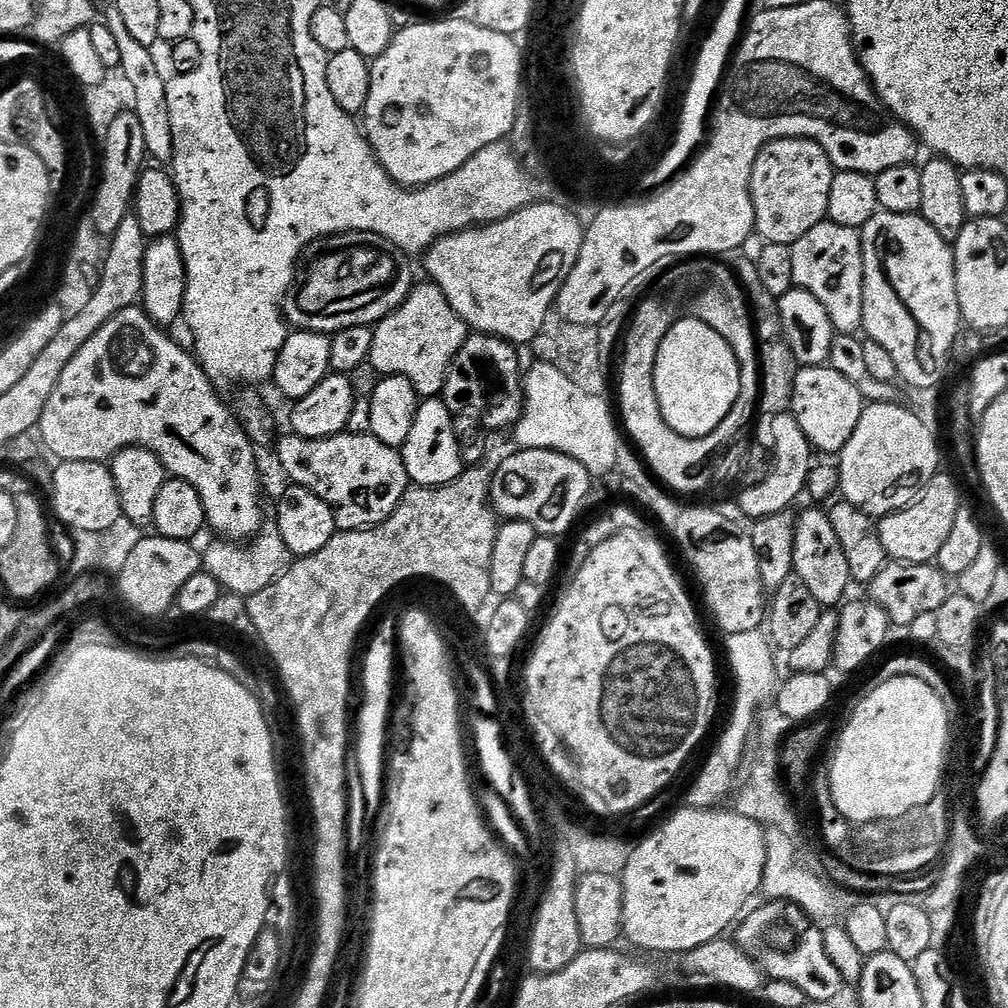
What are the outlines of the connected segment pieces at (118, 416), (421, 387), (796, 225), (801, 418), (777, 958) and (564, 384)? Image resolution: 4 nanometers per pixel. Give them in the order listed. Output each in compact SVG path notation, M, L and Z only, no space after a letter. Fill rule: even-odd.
M137 306L122 310L114 318L110 318L110 322L106 322L106 326L102 326L102 330L98 330L98 334L94 334L94 338L90 338L90 342L86 342L86 346L82 346L78 350L78 354L74 354L70 366L66 366L62 378L58 378L58 386L54 386L54 394L50 394L50 402L46 402L46 410L42 410L42 418L38 427L42 438L46 442L48 452L51 455L56 455L55 459L60 462L66 460L108 462L123 448L145 448L150 450L163 462L164 471L169 477L190 482L190 486L194 486L194 490L198 490L198 498L202 498L207 527L209 529L213 528L220 535L217 537L228 542L248 542L261 534L262 527L260 527L260 523L264 520L264 508L260 505L260 468L256 465L258 452L246 438L244 427L238 422L233 409L231 412L224 405L223 398L216 392L219 392L217 385L209 380L195 355L189 349L178 346L161 325L154 323L144 313L143 307Z
M431 282L417 283L405 298L404 303L395 308L385 320L375 325L374 346L370 346L368 363L374 366L374 370L380 372L381 377L401 376L406 378L412 383L414 390L421 398L436 398L443 393L450 366L454 362L458 350L467 342L469 335L468 325L454 310L454 306L450 306L450 302L440 286Z
M782 138L770 142L758 154L750 174L750 198L756 219L755 235L761 236L769 245L791 246L798 242L798 238L802 238L802 234L810 234L814 226L825 223L830 206L830 186L834 186L836 174L826 150L822 150L818 142L806 138Z
M821 366L819 368L801 367L794 378L794 398L790 409L792 417L802 426L802 434L811 442L817 453L838 454L850 442L858 418L862 418L866 401L864 395L838 370Z
M769 899L764 903L761 908L753 907L739 921L734 943L759 965L768 980L790 982L812 1002L828 1004L838 999L846 981L838 974L838 966L830 962L830 954L826 954L823 931L815 928L817 925L798 904L787 899Z
M536 360L524 380L524 412L514 429L519 449L546 449L564 453L582 462L594 478L603 478L617 469L620 430L612 412L599 393L582 390L555 361Z

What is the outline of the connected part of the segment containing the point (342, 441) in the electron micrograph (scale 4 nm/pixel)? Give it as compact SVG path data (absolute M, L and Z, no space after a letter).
M295 434L281 435L274 445L284 472L297 488L305 488L332 508L336 526L342 532L357 532L359 528L373 528L389 520L410 487L404 457L399 451L374 438L341 434L307 440Z

